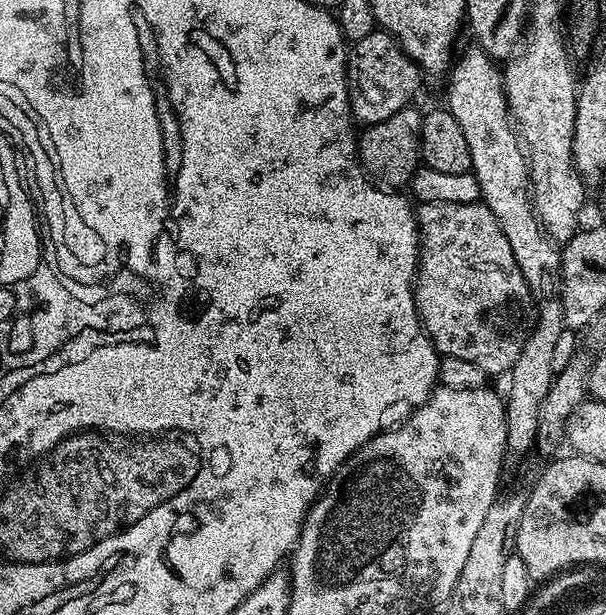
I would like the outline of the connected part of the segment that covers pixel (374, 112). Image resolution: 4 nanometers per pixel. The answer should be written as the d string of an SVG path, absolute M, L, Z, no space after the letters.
M377 31L358 39L348 54L348 108L353 122L377 125L399 109L409 108L412 96L420 89L419 65L406 56L389 33Z

